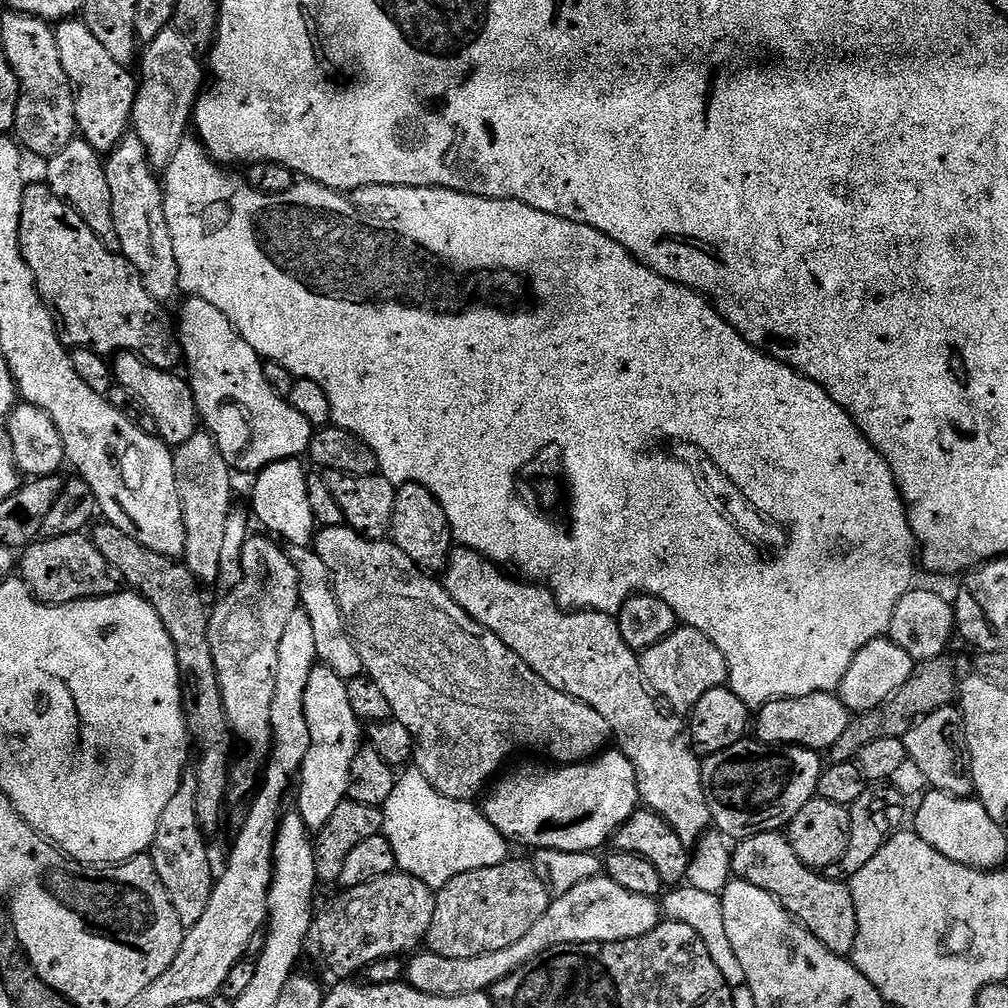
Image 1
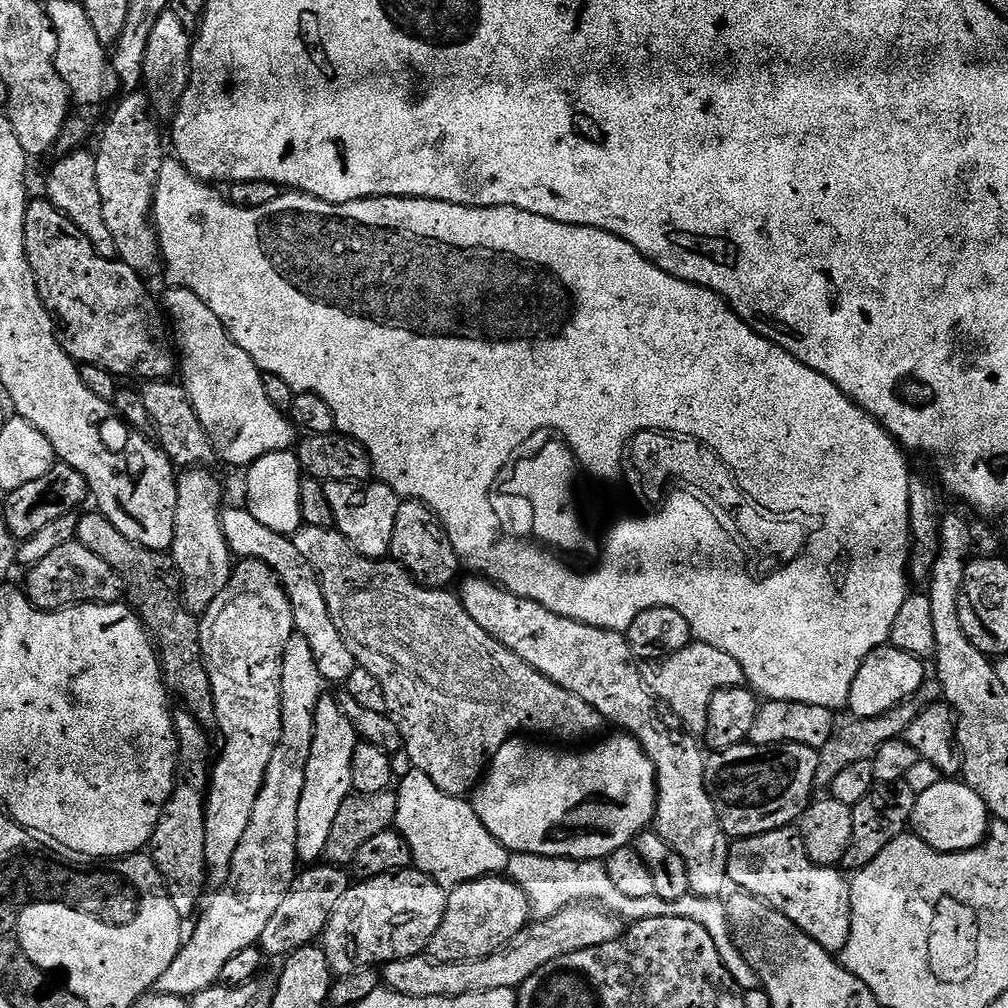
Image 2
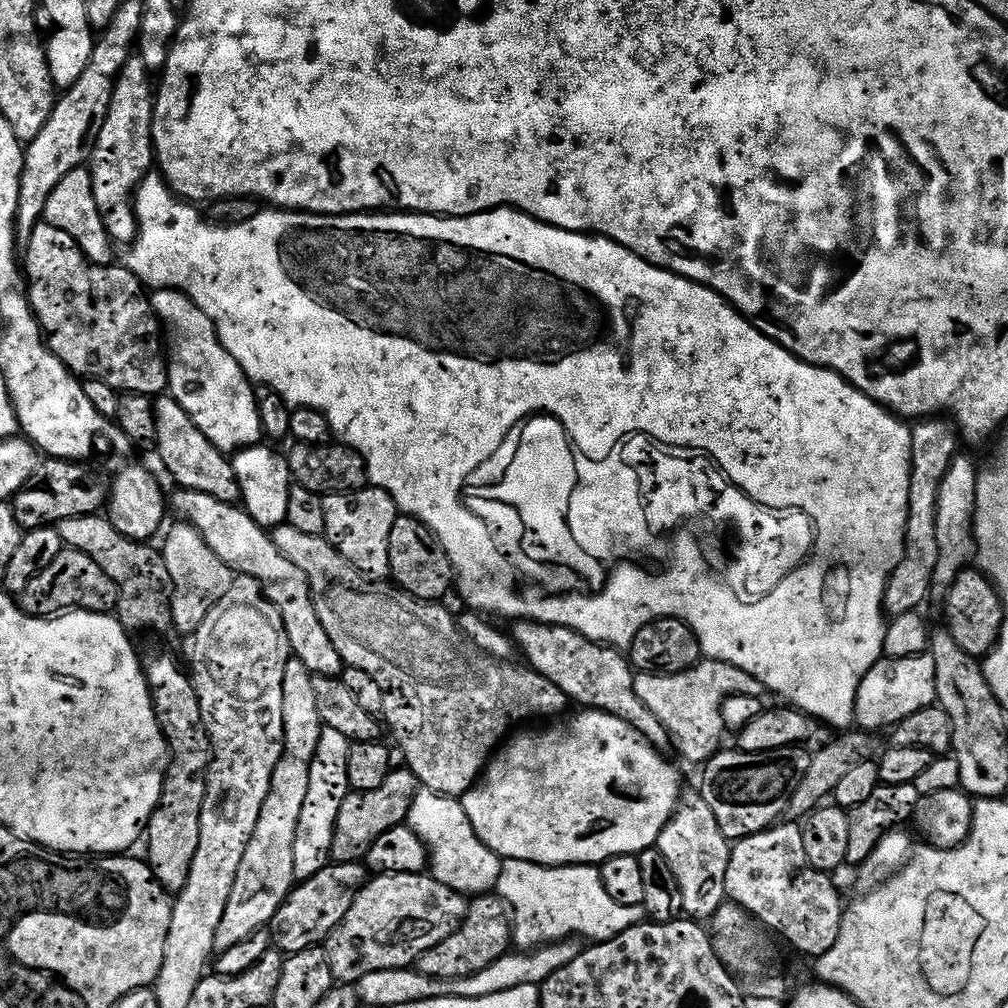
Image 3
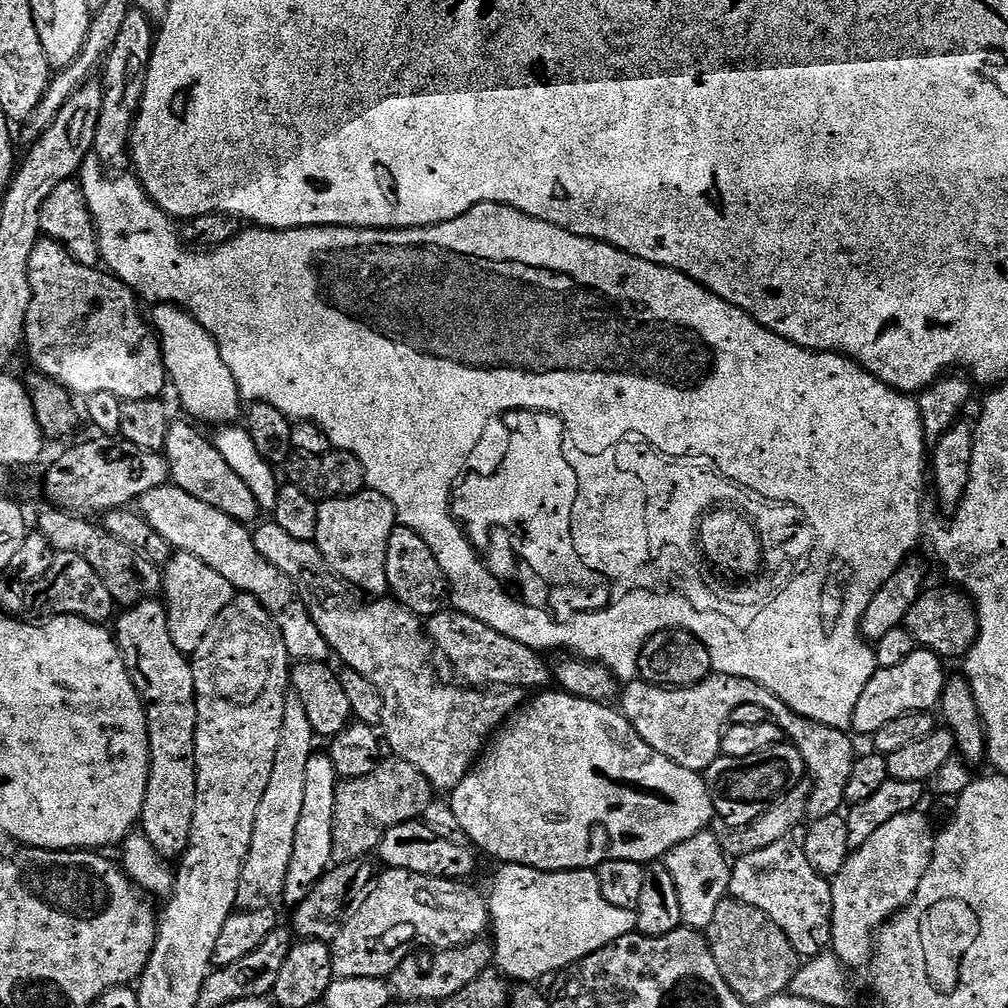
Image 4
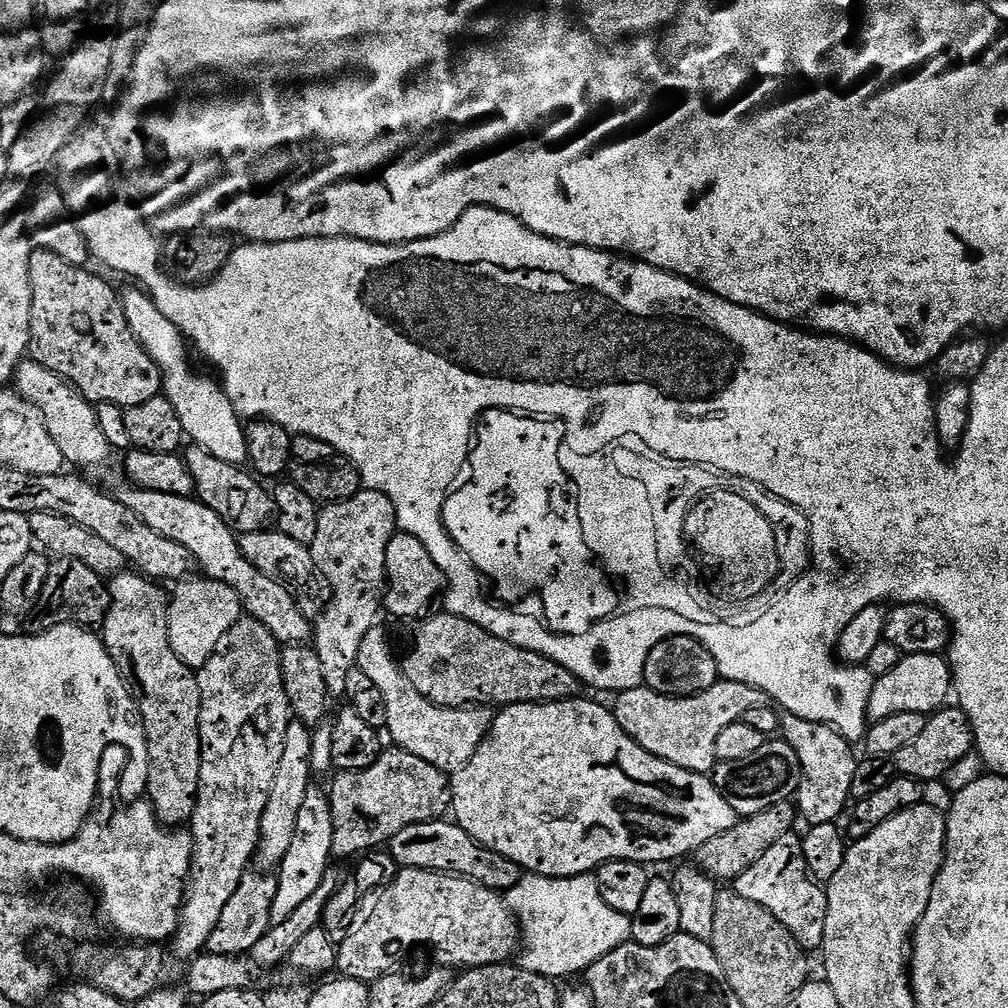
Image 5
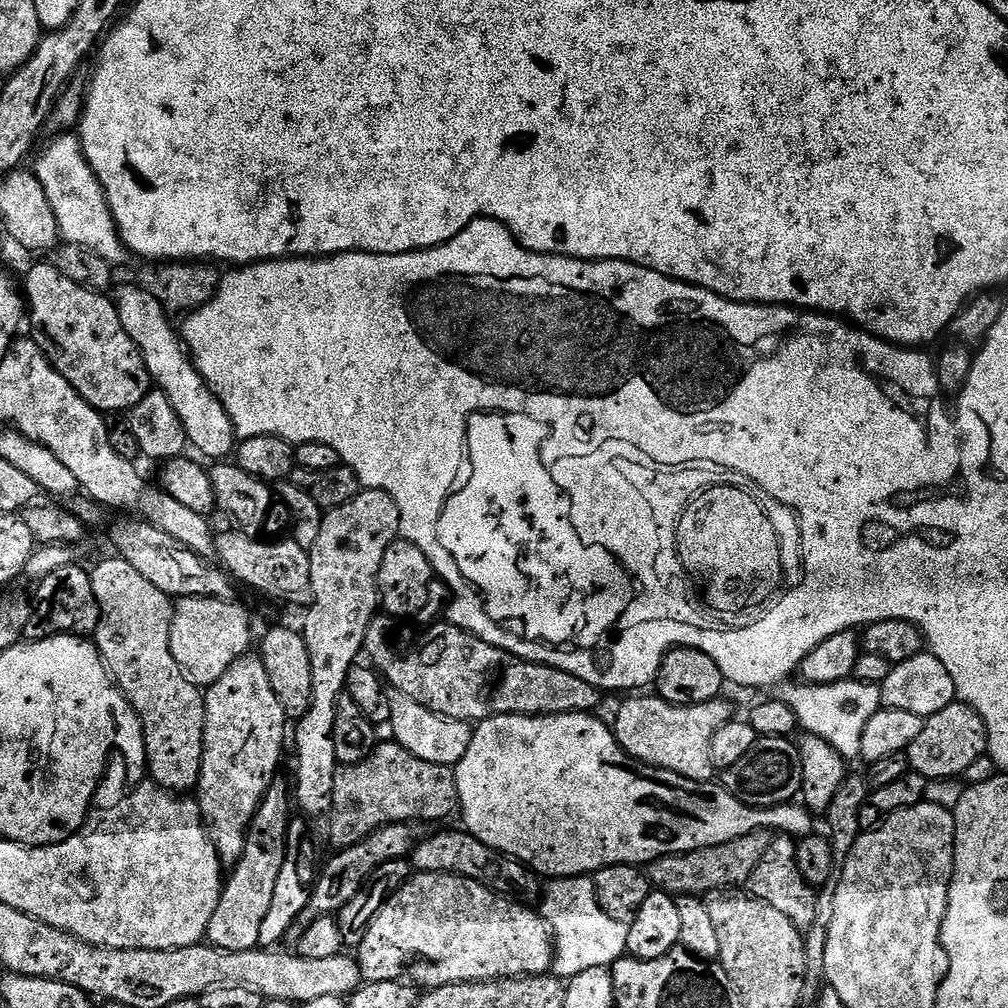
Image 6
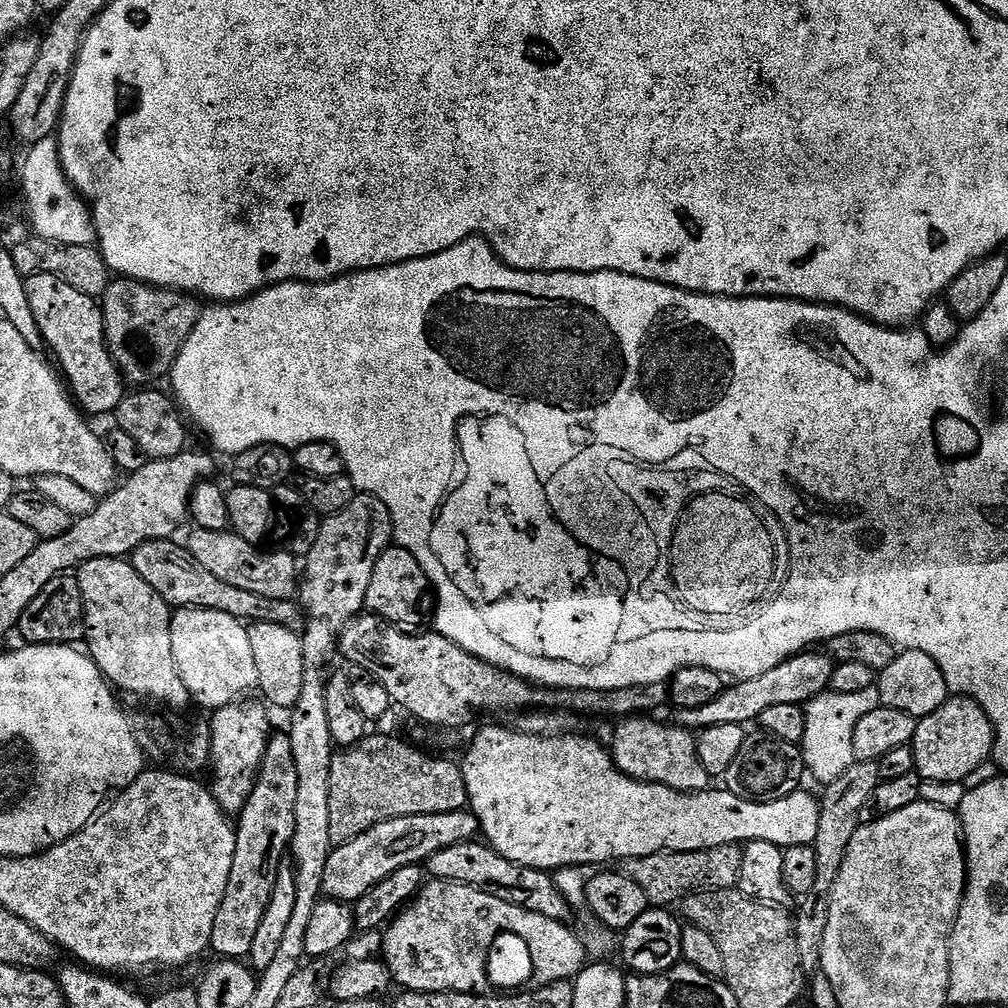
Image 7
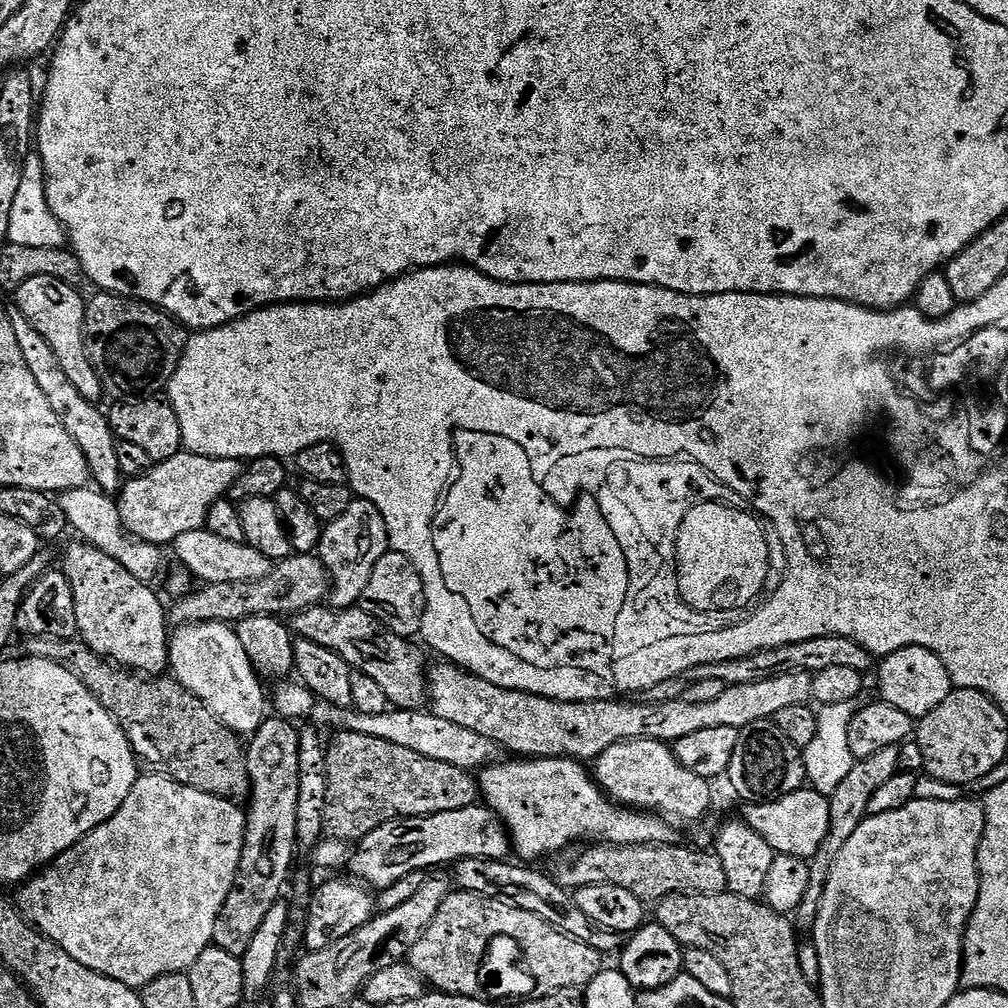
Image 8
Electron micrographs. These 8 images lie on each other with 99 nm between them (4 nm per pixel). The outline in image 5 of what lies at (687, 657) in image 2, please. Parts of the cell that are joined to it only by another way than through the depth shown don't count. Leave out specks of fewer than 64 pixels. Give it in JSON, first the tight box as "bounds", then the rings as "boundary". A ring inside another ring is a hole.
{"bounds":[615,680,858,825],"boundary":[[[725,680],[716,681],[710,690],[693,696],[663,696],[643,686],[626,690],[615,697],[616,720],[650,754],[691,772],[711,773],[718,761],[714,754],[718,734],[726,726],[739,724],[749,710],[758,706],[773,707],[770,694],[749,684]],[[780,712],[779,735],[798,754],[800,763],[800,788],[796,792],[794,807],[801,821],[805,820],[805,825],[813,824],[836,824],[839,816],[845,815],[846,809],[852,800],[852,787],[854,786],[854,770],[858,763],[858,756],[852,753],[853,745],[838,730],[830,724],[822,722],[810,722],[806,718],[798,718],[789,712]]]}

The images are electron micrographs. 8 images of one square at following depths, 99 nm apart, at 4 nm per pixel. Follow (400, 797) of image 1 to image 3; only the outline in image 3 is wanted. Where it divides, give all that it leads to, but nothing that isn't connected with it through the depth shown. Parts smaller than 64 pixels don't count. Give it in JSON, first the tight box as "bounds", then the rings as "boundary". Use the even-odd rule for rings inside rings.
{"bounds":[407,787,503,896],"boundary":[[[421,787],[411,804],[407,823],[427,845],[430,874],[436,881],[465,896],[483,895],[497,887],[503,859],[474,834],[464,805],[457,797],[443,796]]]}

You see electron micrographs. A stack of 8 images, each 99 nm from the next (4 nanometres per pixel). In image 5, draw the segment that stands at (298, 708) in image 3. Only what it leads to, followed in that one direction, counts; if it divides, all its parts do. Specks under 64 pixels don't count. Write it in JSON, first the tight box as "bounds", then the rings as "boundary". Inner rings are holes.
{"bounds":[259,719,314,866],"boundary":[[[293,719],[286,730],[286,742],[282,742],[282,758],[278,762],[278,770],[274,773],[274,786],[270,786],[270,794],[266,798],[266,810],[262,810],[260,823],[259,859],[264,859],[272,866],[278,866],[282,858],[290,850],[290,842],[294,838],[294,826],[298,822],[298,810],[302,810],[302,801],[306,798],[306,790],[313,787],[314,773],[310,762],[310,746],[313,729],[301,720]]]}

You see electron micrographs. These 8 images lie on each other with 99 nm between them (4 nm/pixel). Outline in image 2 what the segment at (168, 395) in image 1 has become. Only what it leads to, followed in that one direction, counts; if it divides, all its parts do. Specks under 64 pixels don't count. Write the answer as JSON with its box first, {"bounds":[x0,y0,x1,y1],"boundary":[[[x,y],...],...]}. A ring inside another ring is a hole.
{"bounds":[140,380,217,469],"boundary":[[[149,380],[140,392],[142,402],[146,402],[146,411],[150,413],[150,418],[156,425],[155,439],[158,441],[158,447],[168,455],[168,459],[177,469],[211,465],[211,460],[217,459],[216,449],[208,439],[184,387],[179,383],[172,383],[168,380]]]}

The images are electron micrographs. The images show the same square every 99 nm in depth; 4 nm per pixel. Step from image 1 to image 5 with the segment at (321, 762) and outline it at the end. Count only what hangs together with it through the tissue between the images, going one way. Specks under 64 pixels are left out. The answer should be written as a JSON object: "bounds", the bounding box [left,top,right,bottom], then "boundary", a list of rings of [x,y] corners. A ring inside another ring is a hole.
{"bounds":[272,786,334,922],"boundary":[[[319,786],[306,790],[306,798],[302,801],[302,810],[298,810],[298,822],[294,826],[294,838],[290,842],[290,850],[286,858],[278,865],[275,873],[278,882],[278,894],[272,907],[272,922],[283,922],[289,914],[294,914],[318,886],[322,886],[322,878],[328,873],[330,861],[333,859],[332,843],[334,842],[334,822],[332,821],[332,801],[329,793]]]}

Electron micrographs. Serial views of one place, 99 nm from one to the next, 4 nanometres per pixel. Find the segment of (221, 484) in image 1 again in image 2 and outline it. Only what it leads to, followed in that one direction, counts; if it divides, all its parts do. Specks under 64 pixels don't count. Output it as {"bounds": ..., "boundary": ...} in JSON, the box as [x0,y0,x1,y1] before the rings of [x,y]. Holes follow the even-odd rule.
{"bounds":[170,466,234,614],"boundary":[[[204,466],[185,468],[176,477],[178,506],[174,514],[174,542],[170,549],[170,560],[174,565],[175,575],[176,572],[180,575],[182,599],[196,614],[207,612],[214,598],[218,598],[222,590],[226,590],[234,567],[234,557],[228,549],[220,521],[220,499],[224,492],[220,489],[219,478],[208,471],[212,470]]]}

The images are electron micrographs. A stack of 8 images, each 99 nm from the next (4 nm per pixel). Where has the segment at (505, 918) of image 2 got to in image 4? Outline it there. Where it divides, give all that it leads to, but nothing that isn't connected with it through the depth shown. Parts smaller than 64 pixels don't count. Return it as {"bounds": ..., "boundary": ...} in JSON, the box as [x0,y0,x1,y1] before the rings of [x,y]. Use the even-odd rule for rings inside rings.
{"bounds":[390,938,493,1002],"boundary":[[[481,938],[470,944],[463,944],[461,948],[441,948],[429,966],[428,972],[420,969],[420,964],[409,954],[399,964],[396,971],[390,977],[390,987],[395,999],[399,1000],[437,1000],[443,1002],[454,998],[458,990],[470,986],[474,978],[478,978],[484,972],[493,967],[493,945],[487,939]],[[487,941],[487,942],[486,942]]]}

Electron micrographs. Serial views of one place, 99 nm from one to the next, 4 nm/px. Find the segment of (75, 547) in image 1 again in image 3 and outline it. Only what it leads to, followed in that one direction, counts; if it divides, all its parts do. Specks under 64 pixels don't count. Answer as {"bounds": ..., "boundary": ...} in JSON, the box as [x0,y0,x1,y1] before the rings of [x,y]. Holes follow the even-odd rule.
{"bounds":[22,547,120,617],"boundary":[[[65,547],[63,552],[46,566],[26,586],[22,593],[22,607],[32,616],[53,617],[69,610],[83,610],[86,612],[111,613],[119,605],[120,591],[116,583],[86,554],[77,548]]]}

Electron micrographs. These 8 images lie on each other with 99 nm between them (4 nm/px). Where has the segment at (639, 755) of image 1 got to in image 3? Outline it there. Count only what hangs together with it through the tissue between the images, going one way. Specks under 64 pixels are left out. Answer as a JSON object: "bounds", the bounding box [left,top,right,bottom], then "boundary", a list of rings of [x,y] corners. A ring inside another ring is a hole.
{"bounds":[510,619,732,922],"boundary":[[[517,619],[510,629],[515,647],[524,651],[523,659],[527,667],[550,678],[558,690],[568,695],[569,701],[576,700],[588,710],[609,712],[625,720],[631,728],[635,728],[649,744],[657,749],[669,747],[668,731],[654,718],[654,714],[638,698],[636,678],[629,657],[619,648],[597,644],[595,640],[587,640],[569,628],[557,624],[539,624],[537,620]],[[528,659],[528,660],[527,660]],[[698,794],[685,795],[670,822],[656,839],[662,858],[670,862],[678,886],[682,890],[684,912],[697,922],[711,921],[718,906],[726,903],[726,866],[732,853],[729,840],[724,837],[714,818],[714,810]]]}

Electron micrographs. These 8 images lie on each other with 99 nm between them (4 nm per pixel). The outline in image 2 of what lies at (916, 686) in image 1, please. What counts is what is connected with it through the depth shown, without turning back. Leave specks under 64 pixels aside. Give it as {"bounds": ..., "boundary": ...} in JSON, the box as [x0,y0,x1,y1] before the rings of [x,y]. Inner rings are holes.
{"bounds":[816,678,941,790],"boundary":[[[935,678],[925,679],[924,685],[916,691],[915,696],[909,700],[903,700],[898,706],[878,714],[874,718],[865,720],[849,719],[849,724],[844,724],[833,731],[830,742],[818,749],[818,774],[816,775],[816,787],[820,790],[831,789],[834,778],[838,778],[841,770],[851,766],[854,762],[866,762],[876,755],[876,751],[886,742],[899,740],[903,737],[905,730],[914,722],[916,715],[930,704],[935,704],[941,699],[940,681]]]}

